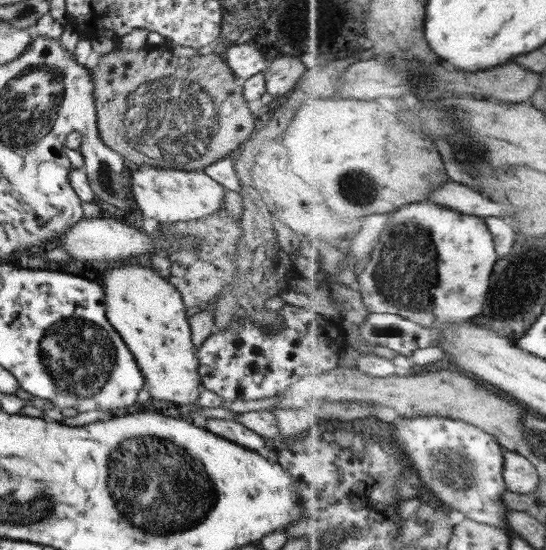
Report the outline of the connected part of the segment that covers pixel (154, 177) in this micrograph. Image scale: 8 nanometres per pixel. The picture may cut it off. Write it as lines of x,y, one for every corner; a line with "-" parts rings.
139,168
131,172
128,179
132,187
133,207
137,217
153,218
165,225
213,215
225,203
226,187
204,171

